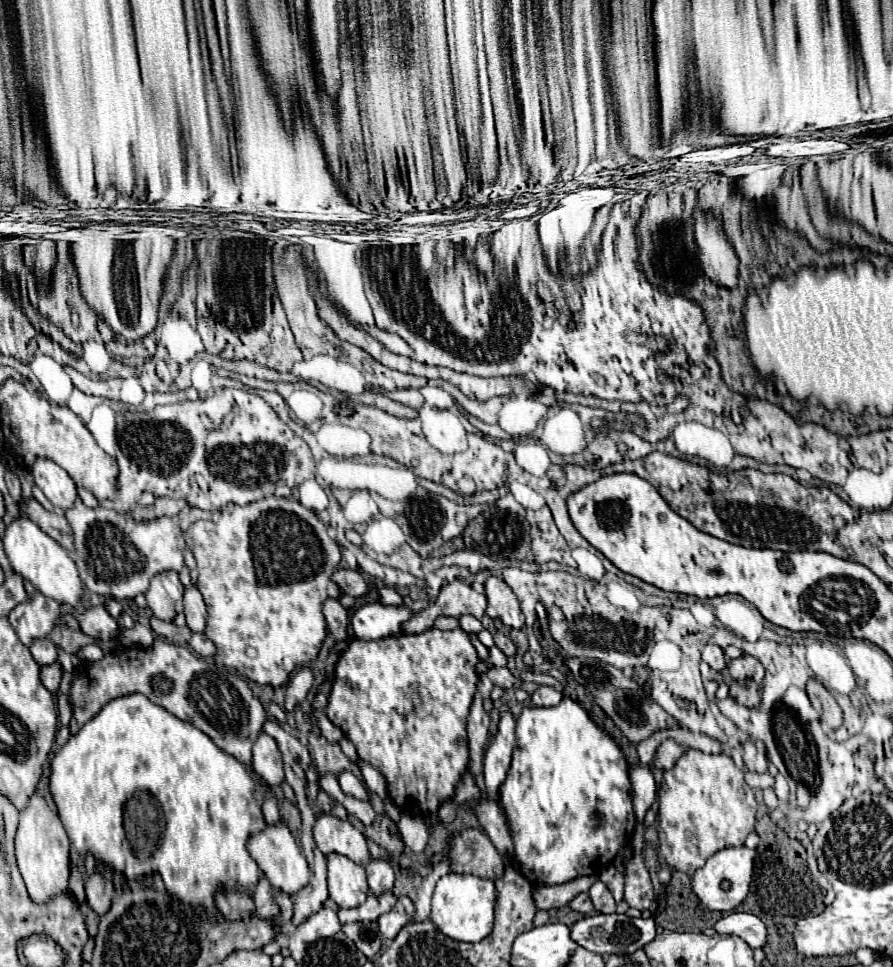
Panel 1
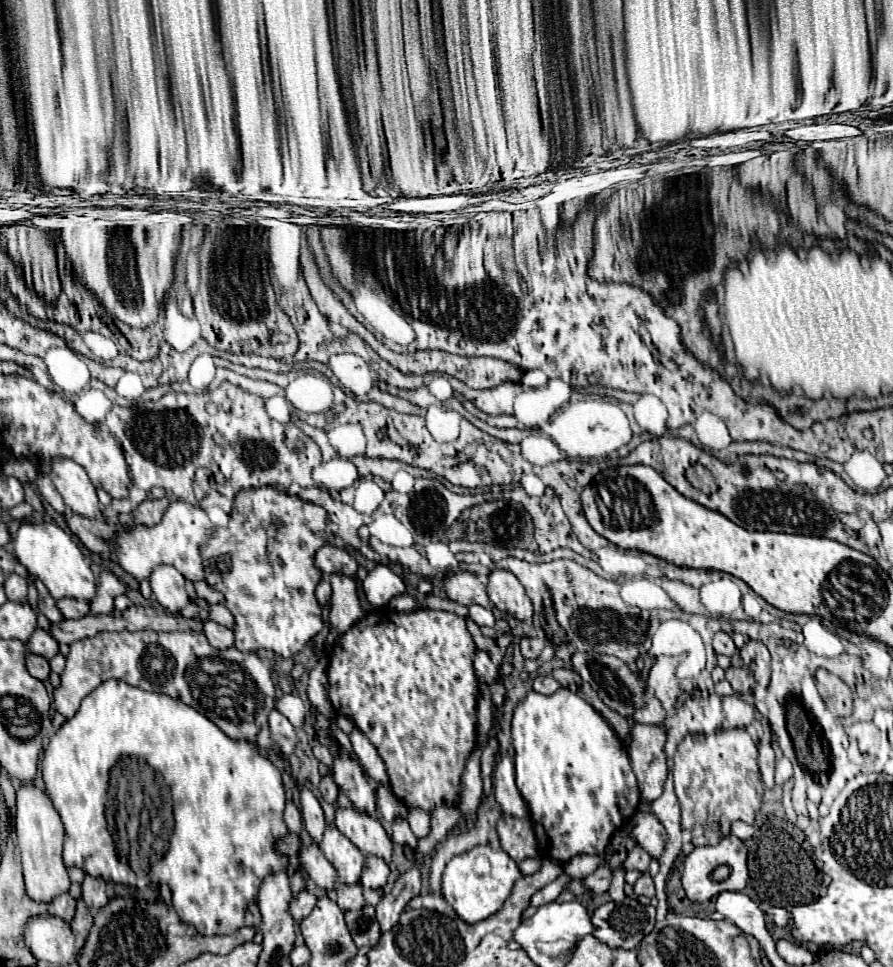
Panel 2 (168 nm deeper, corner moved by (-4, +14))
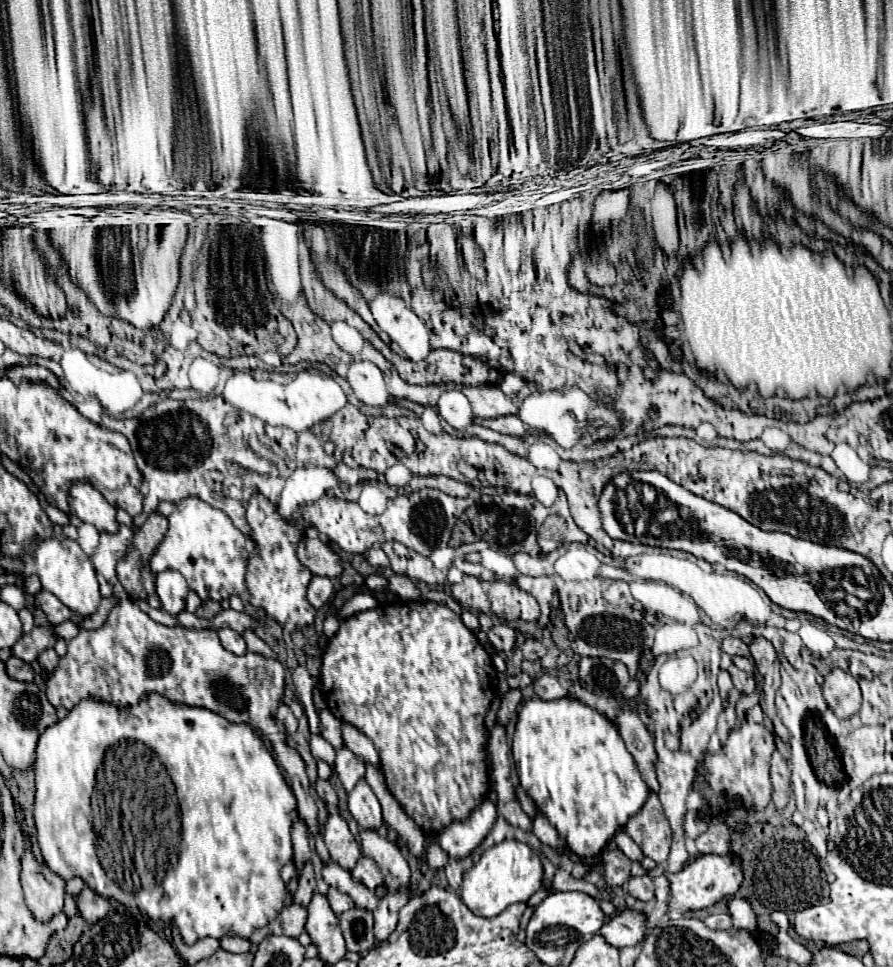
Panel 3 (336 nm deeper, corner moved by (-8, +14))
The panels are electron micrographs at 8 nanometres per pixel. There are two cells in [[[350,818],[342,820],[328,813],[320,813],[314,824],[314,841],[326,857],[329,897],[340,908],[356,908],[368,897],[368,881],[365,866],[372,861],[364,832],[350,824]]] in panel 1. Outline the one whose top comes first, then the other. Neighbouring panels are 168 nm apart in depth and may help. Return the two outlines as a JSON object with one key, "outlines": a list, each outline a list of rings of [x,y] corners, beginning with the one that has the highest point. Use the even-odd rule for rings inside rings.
{"outlines":[[[[328,813],[318,814],[313,829],[314,841],[322,854],[336,852],[365,867],[372,861],[367,838],[363,830],[359,828],[358,832],[350,821],[350,818],[342,820]]],[[[332,852],[325,855],[329,897],[340,908],[356,908],[368,897],[365,867],[347,856]]]]}

